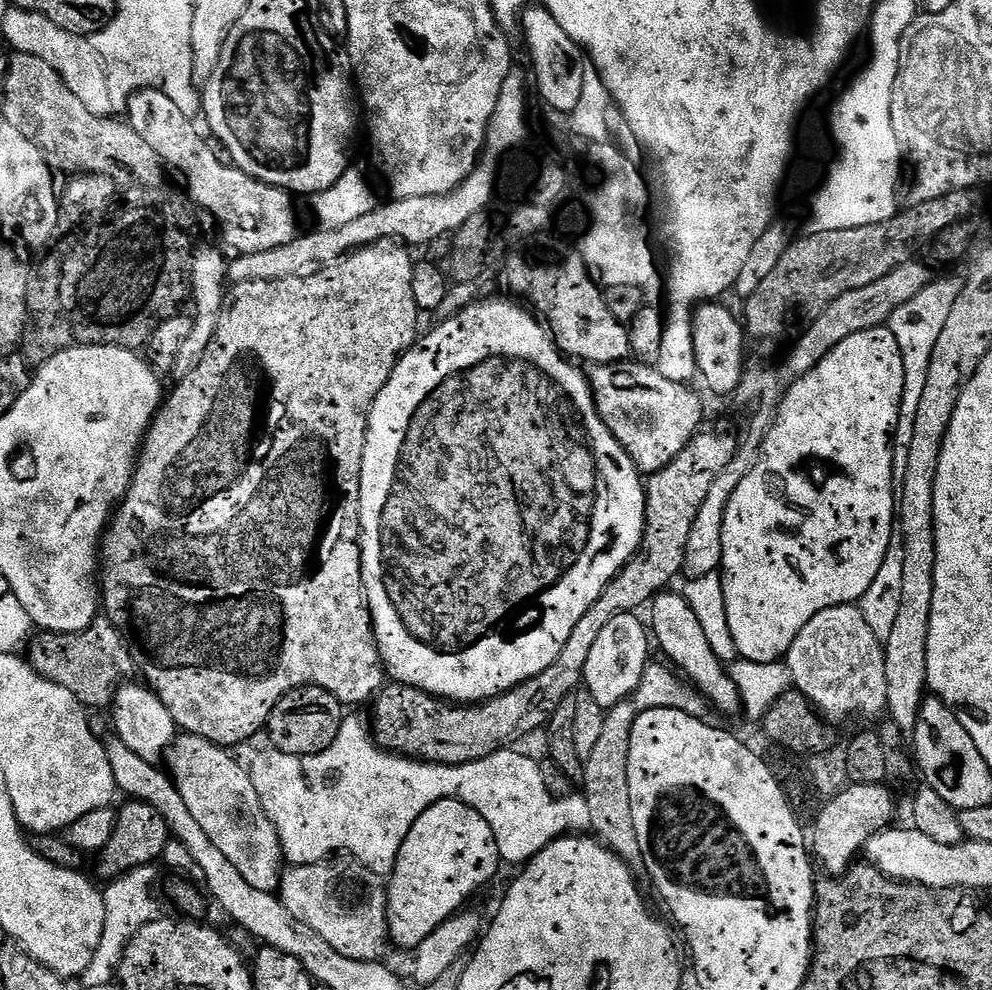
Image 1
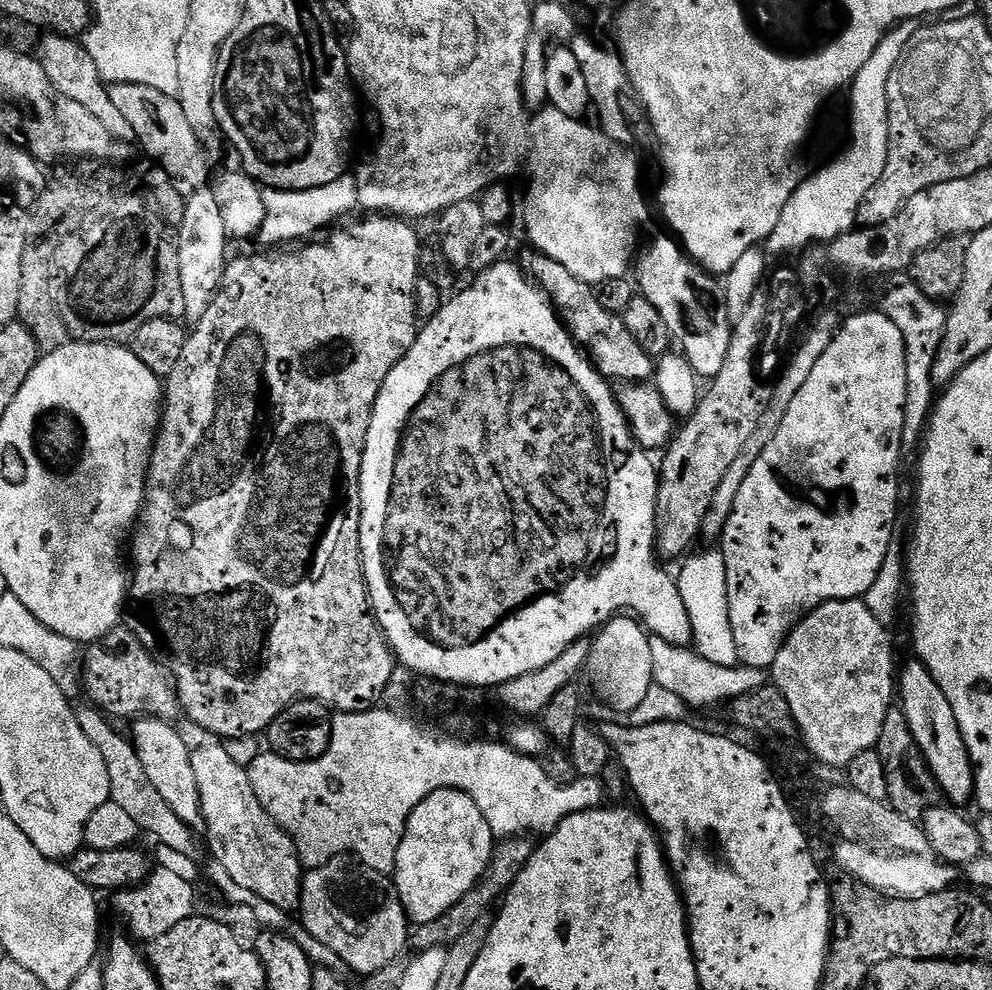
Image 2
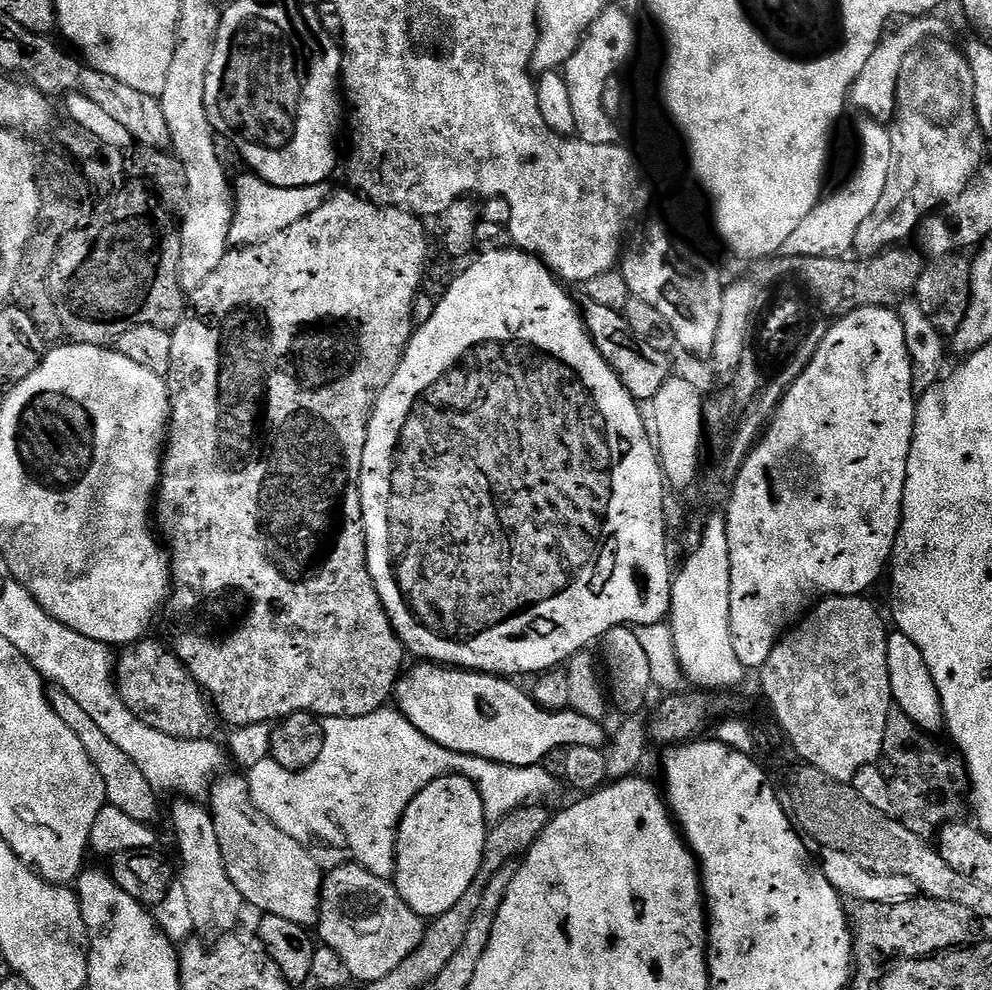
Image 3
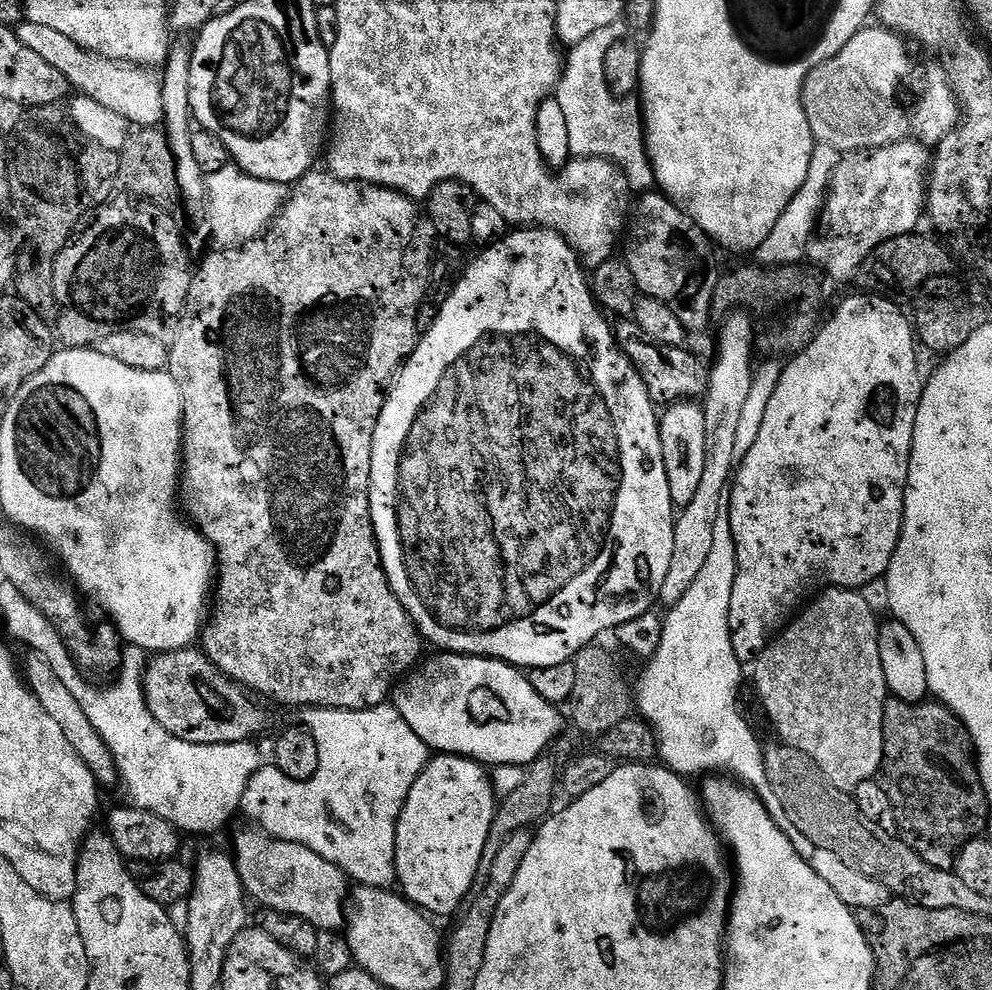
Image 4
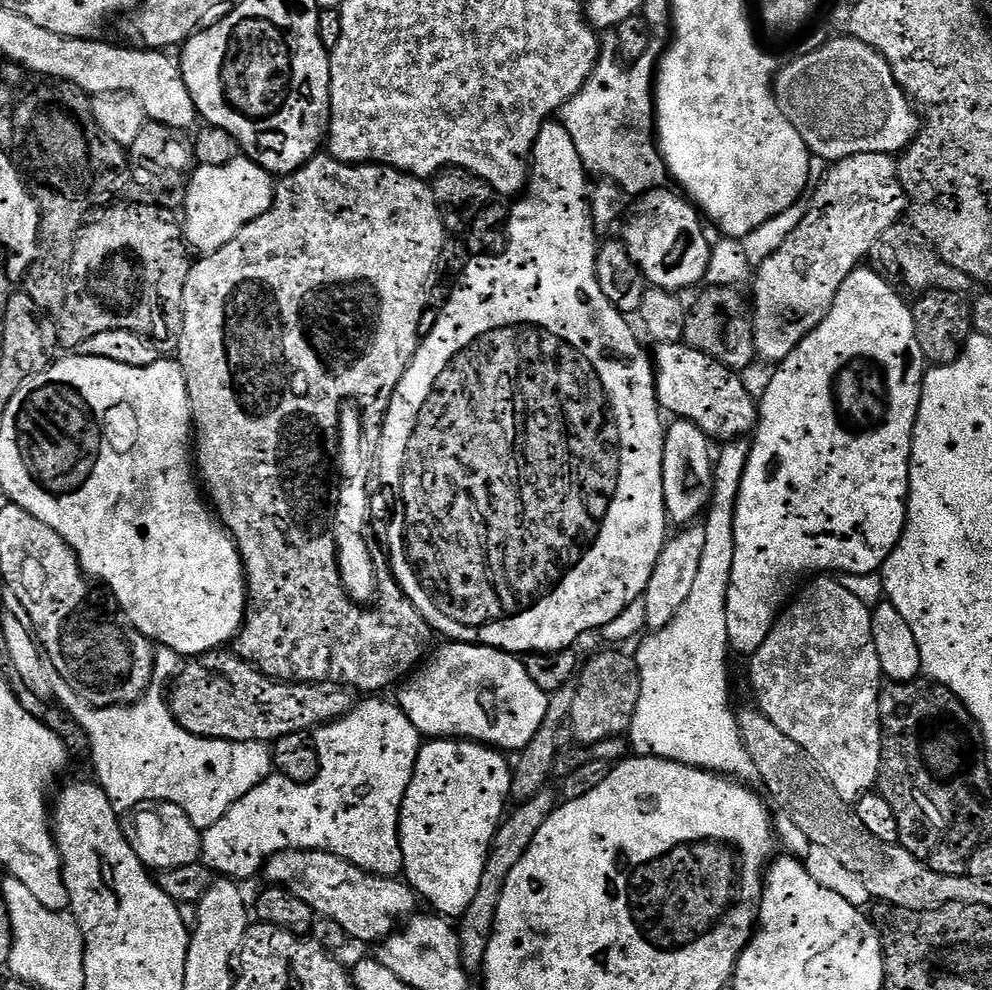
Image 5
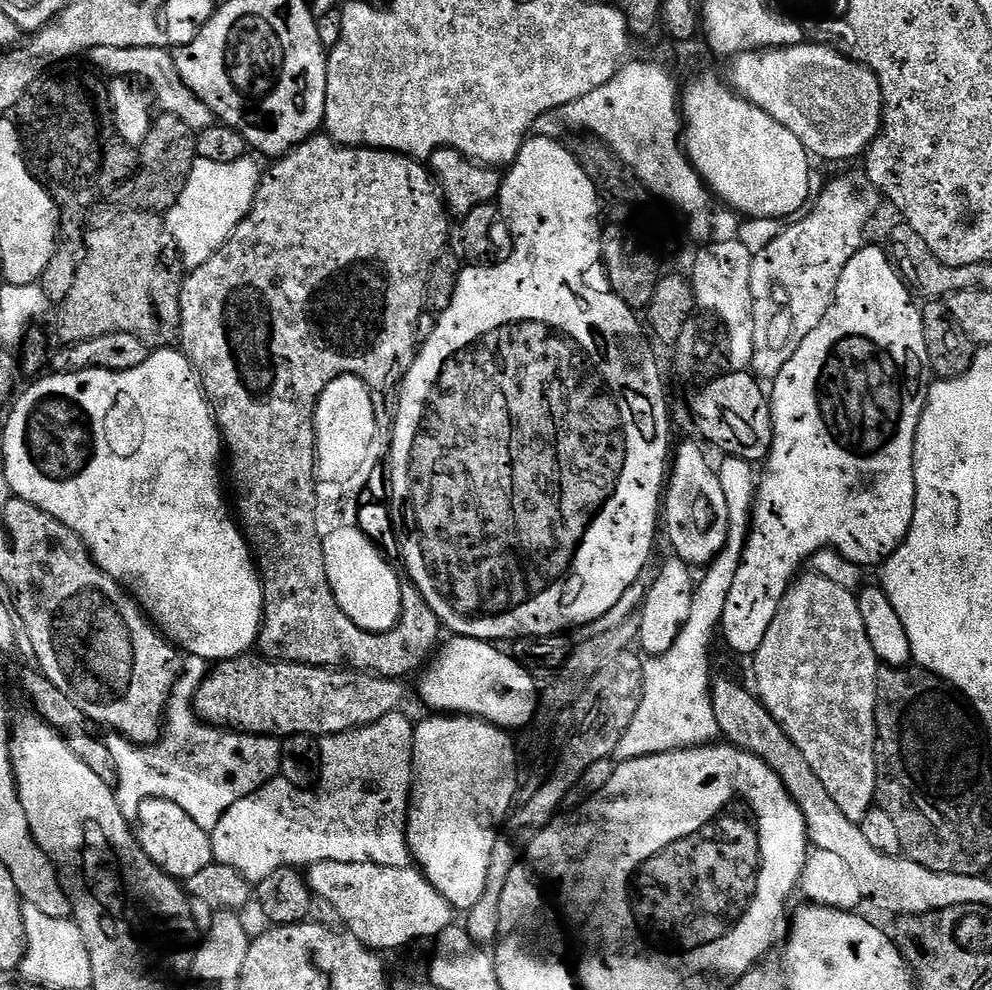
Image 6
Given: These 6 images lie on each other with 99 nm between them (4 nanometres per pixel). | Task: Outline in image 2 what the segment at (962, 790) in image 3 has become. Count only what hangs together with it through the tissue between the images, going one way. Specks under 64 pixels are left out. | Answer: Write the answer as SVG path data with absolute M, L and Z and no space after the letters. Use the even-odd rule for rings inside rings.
M899 707L889 708L886 722L882 722L882 734L878 751L882 758L882 767L886 769L887 803L898 814L920 822L934 805L941 803L942 793L914 734L910 730L908 720Z

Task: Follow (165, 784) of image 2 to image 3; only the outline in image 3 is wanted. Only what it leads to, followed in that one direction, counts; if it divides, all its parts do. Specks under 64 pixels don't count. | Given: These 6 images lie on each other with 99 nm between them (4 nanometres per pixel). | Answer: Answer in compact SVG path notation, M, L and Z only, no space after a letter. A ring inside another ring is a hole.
M192 798L173 800L176 801L172 804L172 832L176 835L176 848L180 851L178 883L190 898L196 932L201 937L212 936L211 938L235 933L236 923L246 911L246 905L242 894L238 894L238 886L234 886L234 882L230 882L230 874L226 874L226 862L222 858L211 811Z

